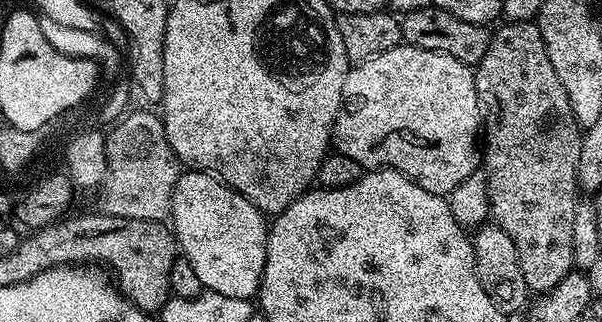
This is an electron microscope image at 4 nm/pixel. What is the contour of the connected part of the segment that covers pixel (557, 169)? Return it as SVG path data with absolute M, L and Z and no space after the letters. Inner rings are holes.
M506 21L504 25L498 25L492 31L487 56L483 56L483 60L477 63L473 70L475 92L481 105L481 117L483 119L483 173L485 179L489 182L489 208L492 221L500 226L503 232L507 232L507 236L511 236L511 240L515 244L515 252L519 256L519 268L523 272L523 280L529 286L530 291L538 296L555 289L564 277L575 270L571 232L573 231L573 217L579 201L579 187L574 171L571 169L571 150L569 154L569 145L573 142L575 123L567 100L567 92L563 92L563 84L559 84L559 76L555 76L555 68L551 68L551 60L547 56L547 48L543 44L541 29L537 27L536 21Z

